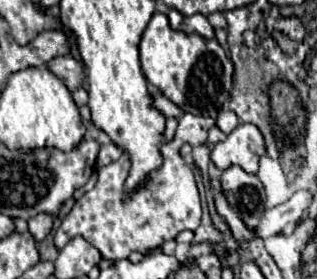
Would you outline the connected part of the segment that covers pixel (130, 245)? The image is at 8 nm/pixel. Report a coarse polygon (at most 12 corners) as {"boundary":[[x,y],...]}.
{"boundary":[[185,113],[163,165],[123,195],[129,157],[99,169],[55,231],[85,237],[107,261],[149,255],[201,225],[183,143],[211,117]]}

